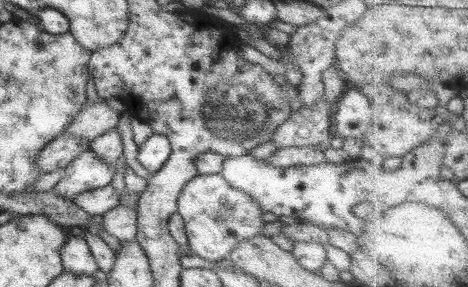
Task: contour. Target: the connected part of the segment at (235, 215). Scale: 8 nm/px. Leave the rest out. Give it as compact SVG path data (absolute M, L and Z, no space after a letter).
M221 174L200 175L191 179L177 199L177 212L185 223L190 249L208 261L219 262L241 241L253 240L261 235L267 223L262 220L263 209L251 195L235 188Z

